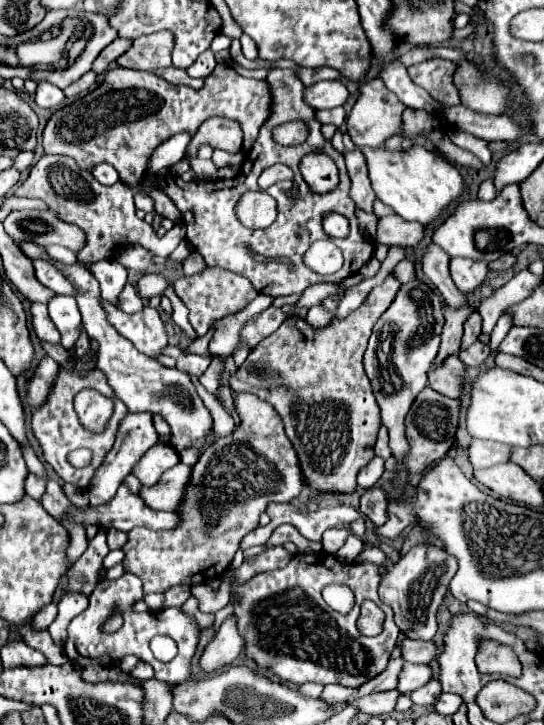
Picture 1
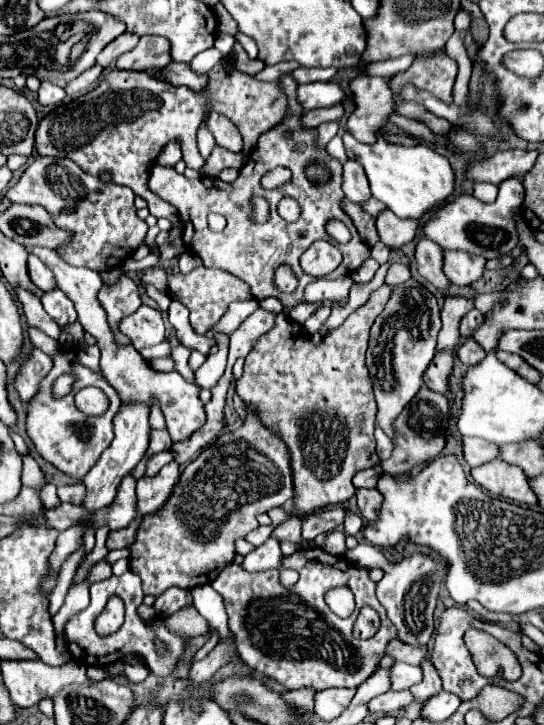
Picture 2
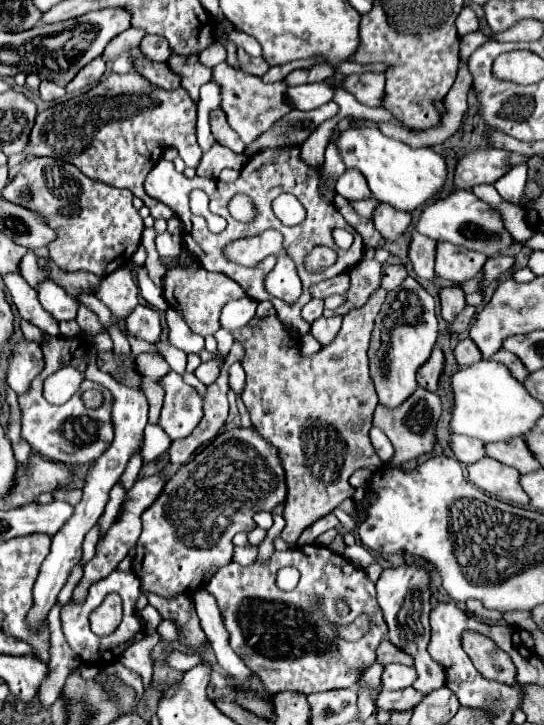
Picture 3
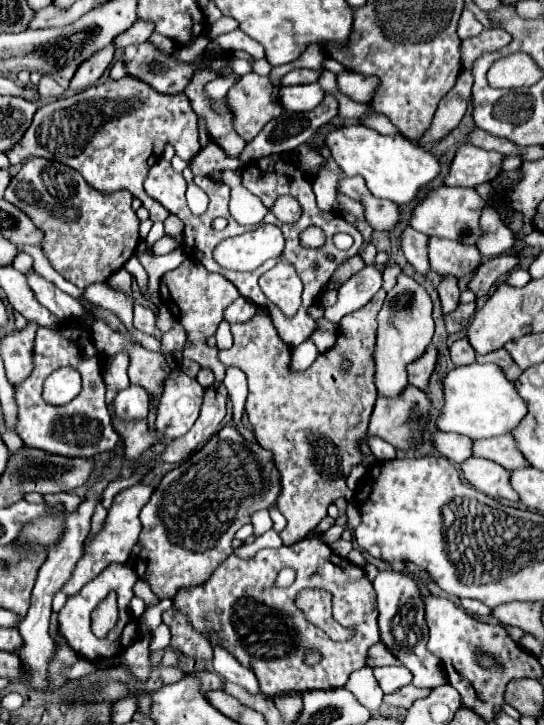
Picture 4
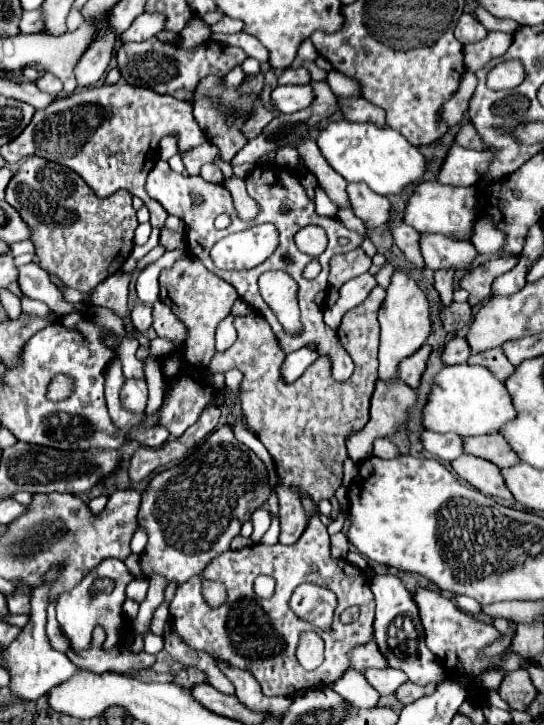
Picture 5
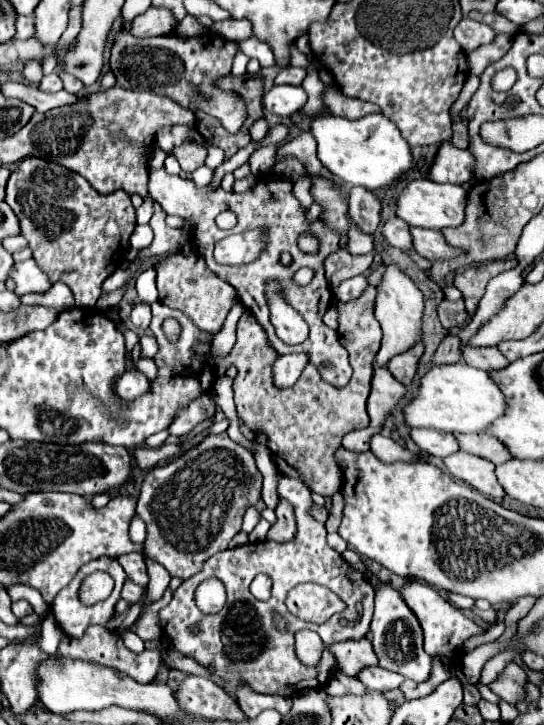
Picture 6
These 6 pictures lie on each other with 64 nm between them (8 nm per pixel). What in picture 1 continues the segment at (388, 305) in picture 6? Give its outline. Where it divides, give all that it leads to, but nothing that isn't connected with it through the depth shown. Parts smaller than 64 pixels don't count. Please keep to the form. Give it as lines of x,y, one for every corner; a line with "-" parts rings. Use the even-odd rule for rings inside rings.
412,280
400,286
392,306
378,318
372,328
368,350
364,354
364,368
380,406
382,424
388,428
392,456
398,460
408,454
408,442
404,438
404,416
408,414
418,392
426,386
426,374
440,346
442,326
444,316
440,298
424,282

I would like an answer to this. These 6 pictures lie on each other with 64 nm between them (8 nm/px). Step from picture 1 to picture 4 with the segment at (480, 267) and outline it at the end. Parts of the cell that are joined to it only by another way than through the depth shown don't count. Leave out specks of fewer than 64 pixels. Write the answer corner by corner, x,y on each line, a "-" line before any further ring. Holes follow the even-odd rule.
428,238
428,260
430,268
442,276
452,274
456,278
470,274
480,264
480,252
476,246
444,240
444,238

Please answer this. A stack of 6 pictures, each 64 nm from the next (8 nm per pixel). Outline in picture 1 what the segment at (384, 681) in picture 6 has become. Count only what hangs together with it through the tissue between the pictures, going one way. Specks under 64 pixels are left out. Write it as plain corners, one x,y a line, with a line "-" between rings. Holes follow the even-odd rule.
404,664
400,676
398,676
398,690
402,694
410,694
412,690
420,688
420,684
426,684
432,678
432,670
426,664

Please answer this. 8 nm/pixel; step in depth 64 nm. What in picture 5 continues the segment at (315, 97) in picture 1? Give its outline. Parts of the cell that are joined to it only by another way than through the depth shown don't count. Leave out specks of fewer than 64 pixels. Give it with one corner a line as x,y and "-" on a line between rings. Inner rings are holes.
276,86
272,90
274,110
280,114
292,114
312,104
312,88
310,86

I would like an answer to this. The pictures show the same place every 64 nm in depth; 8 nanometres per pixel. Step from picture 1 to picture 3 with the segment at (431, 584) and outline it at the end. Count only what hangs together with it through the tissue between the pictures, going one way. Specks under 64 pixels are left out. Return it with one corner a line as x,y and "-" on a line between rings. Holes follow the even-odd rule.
354,544
352,546
347,546
343,552
343,556
346,560
350,560
352,564
362,569
367,568
371,564
377,563
375,554
362,545
-
416,566
386,568
376,582
376,590
378,590
378,606
382,608
382,614
384,614
384,620
388,626
388,640
392,644
396,644
396,648
404,648
404,652
408,652
414,660
418,678
412,684
412,688
428,694
428,692
444,686
444,670
426,652
426,646
430,640
428,614
432,610
428,574

